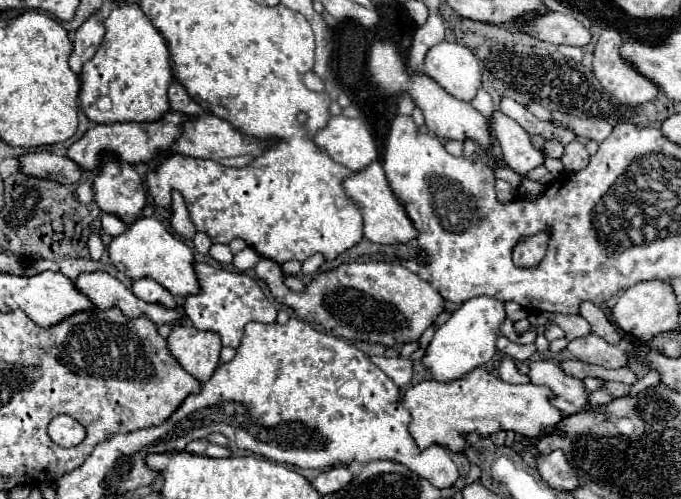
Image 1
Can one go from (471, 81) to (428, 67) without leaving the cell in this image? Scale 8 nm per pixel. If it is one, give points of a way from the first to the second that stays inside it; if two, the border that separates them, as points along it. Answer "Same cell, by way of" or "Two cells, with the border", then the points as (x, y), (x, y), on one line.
Same cell, by way of (452, 75)

